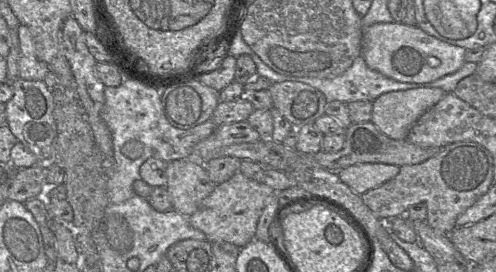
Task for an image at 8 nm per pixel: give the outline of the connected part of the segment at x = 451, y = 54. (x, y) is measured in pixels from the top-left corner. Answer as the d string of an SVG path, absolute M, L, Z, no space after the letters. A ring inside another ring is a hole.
M402 22L376 23L363 29L362 56L367 66L399 82L425 83L452 74L464 65L465 50Z

